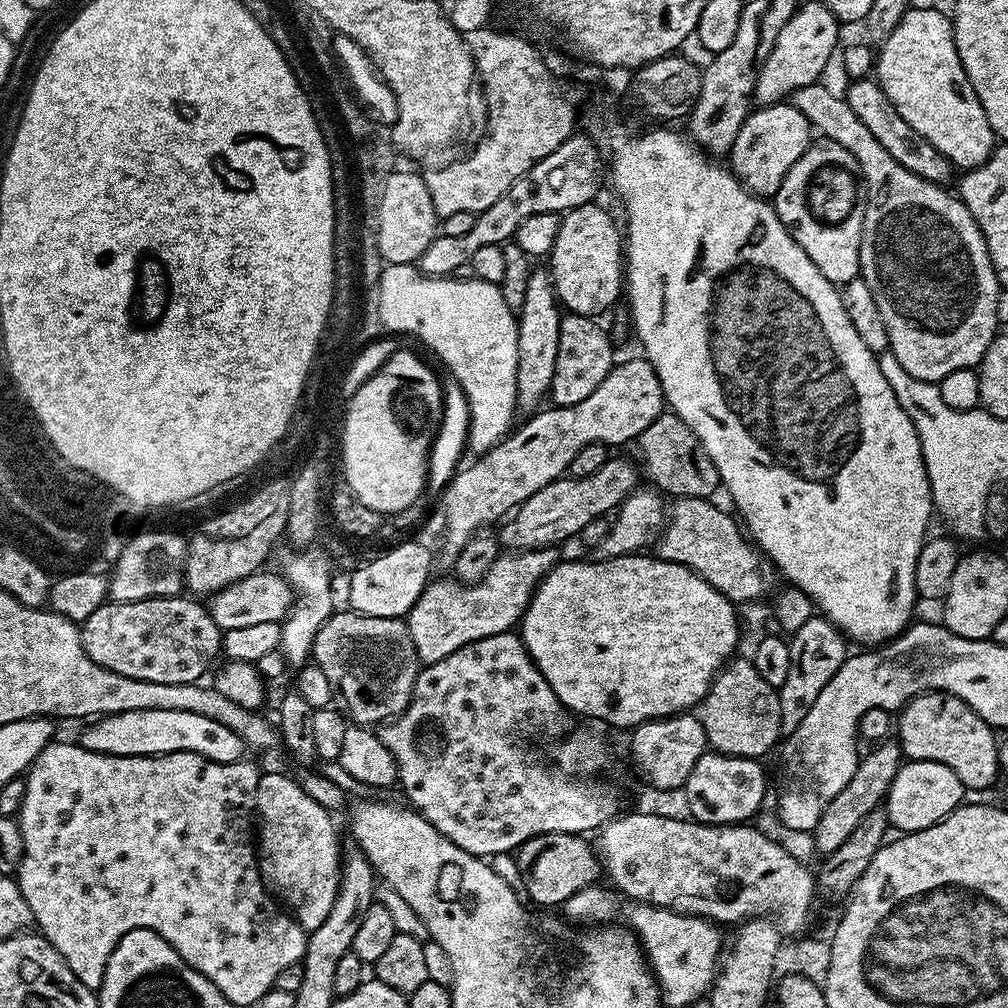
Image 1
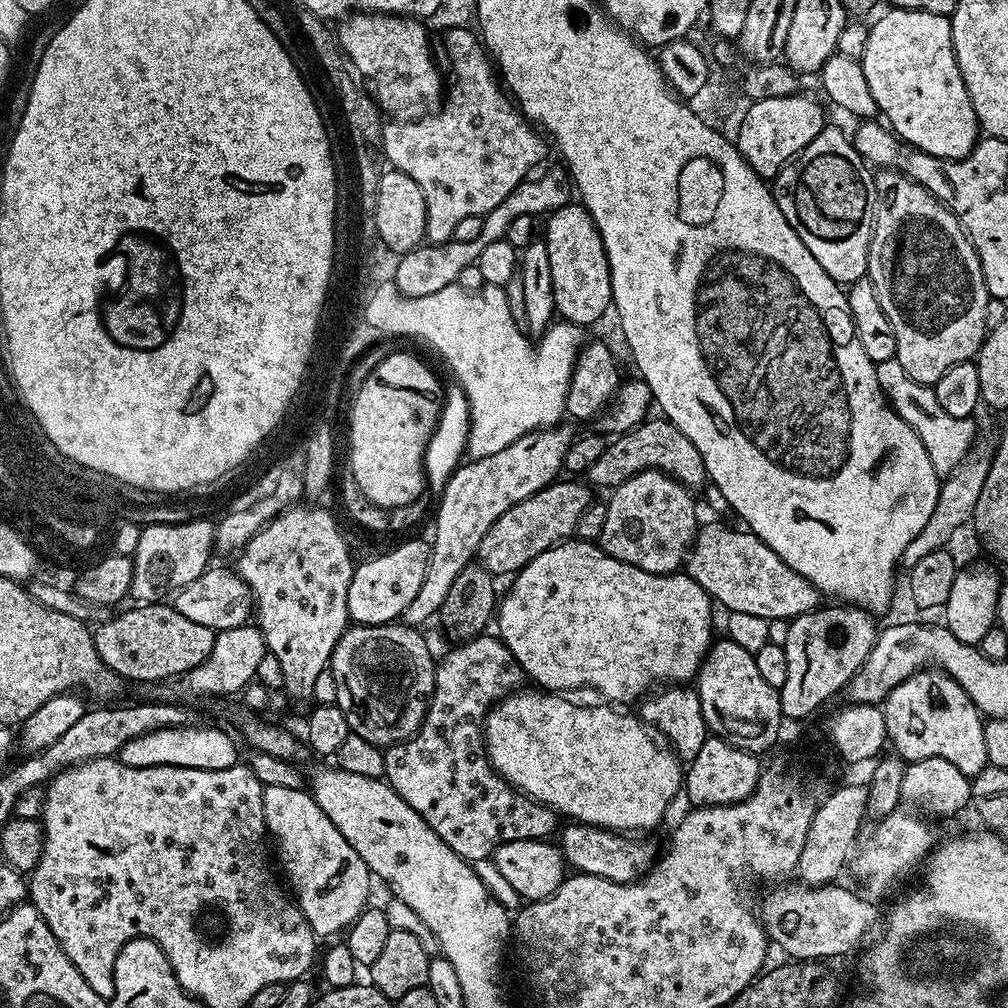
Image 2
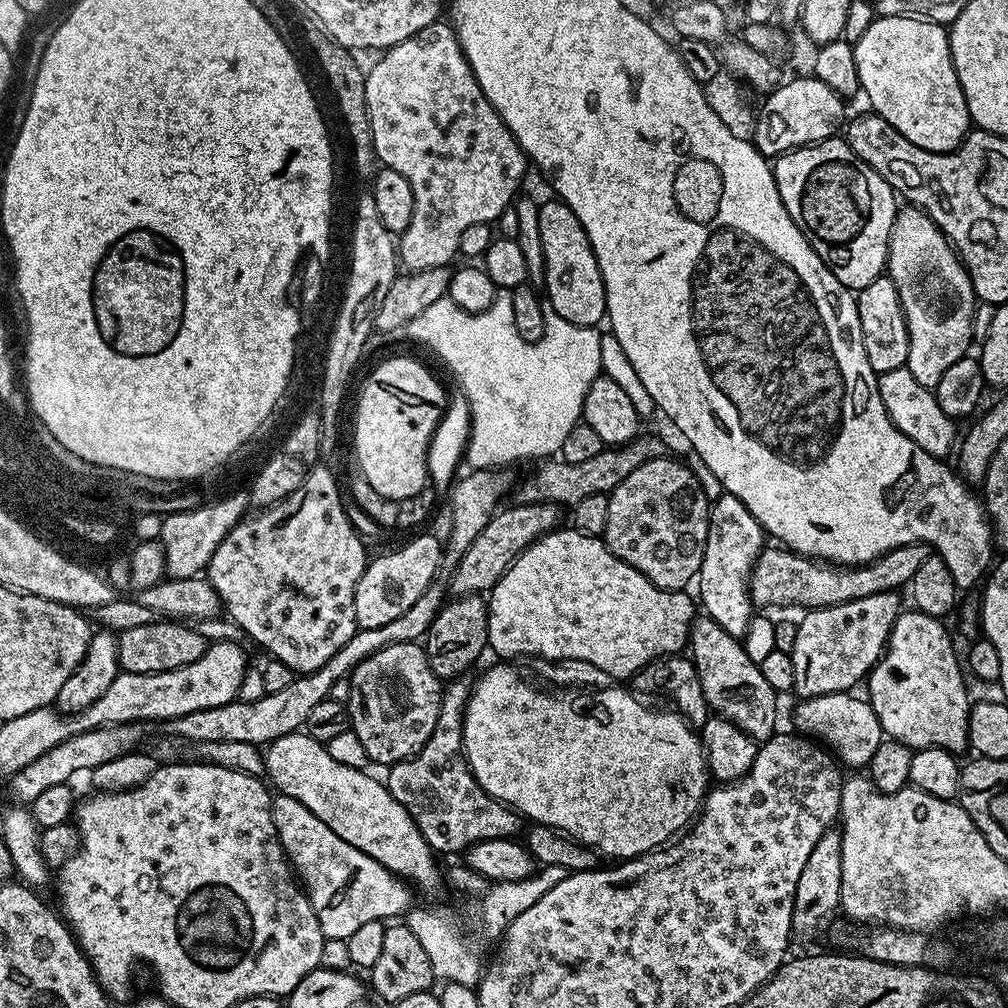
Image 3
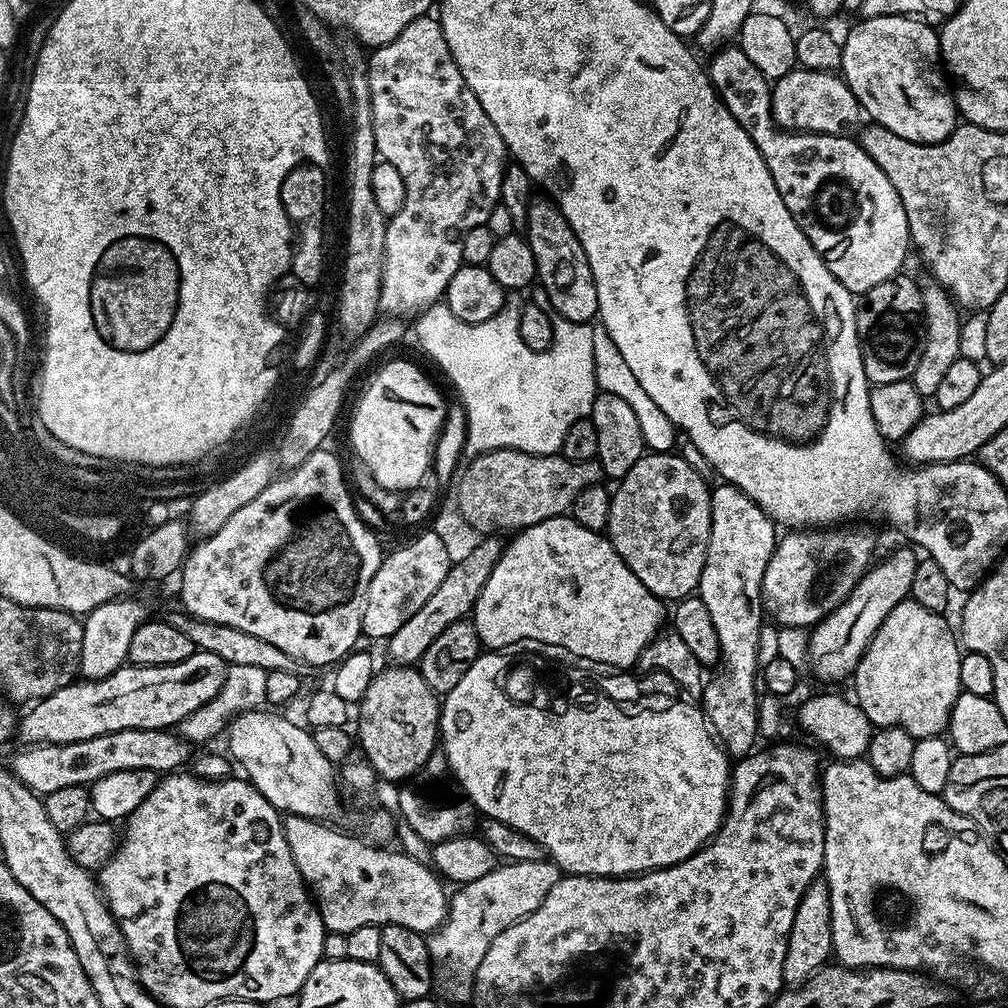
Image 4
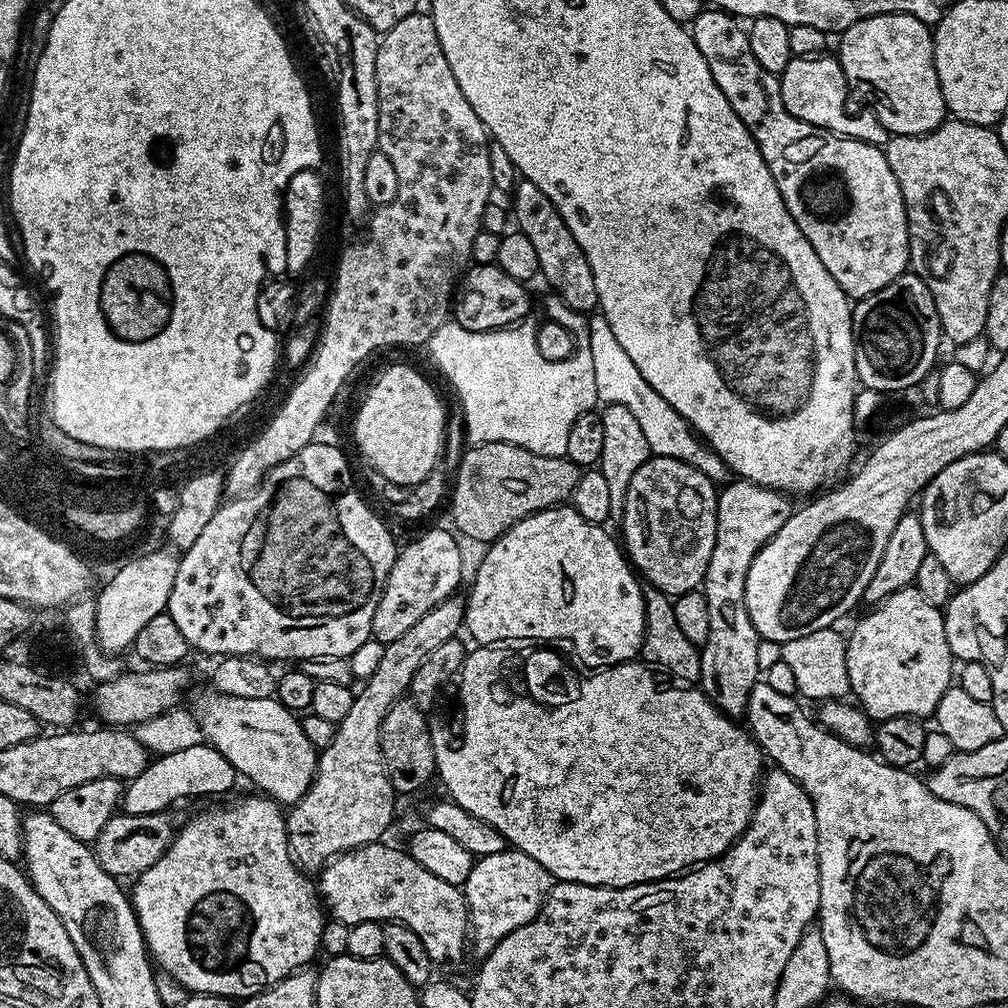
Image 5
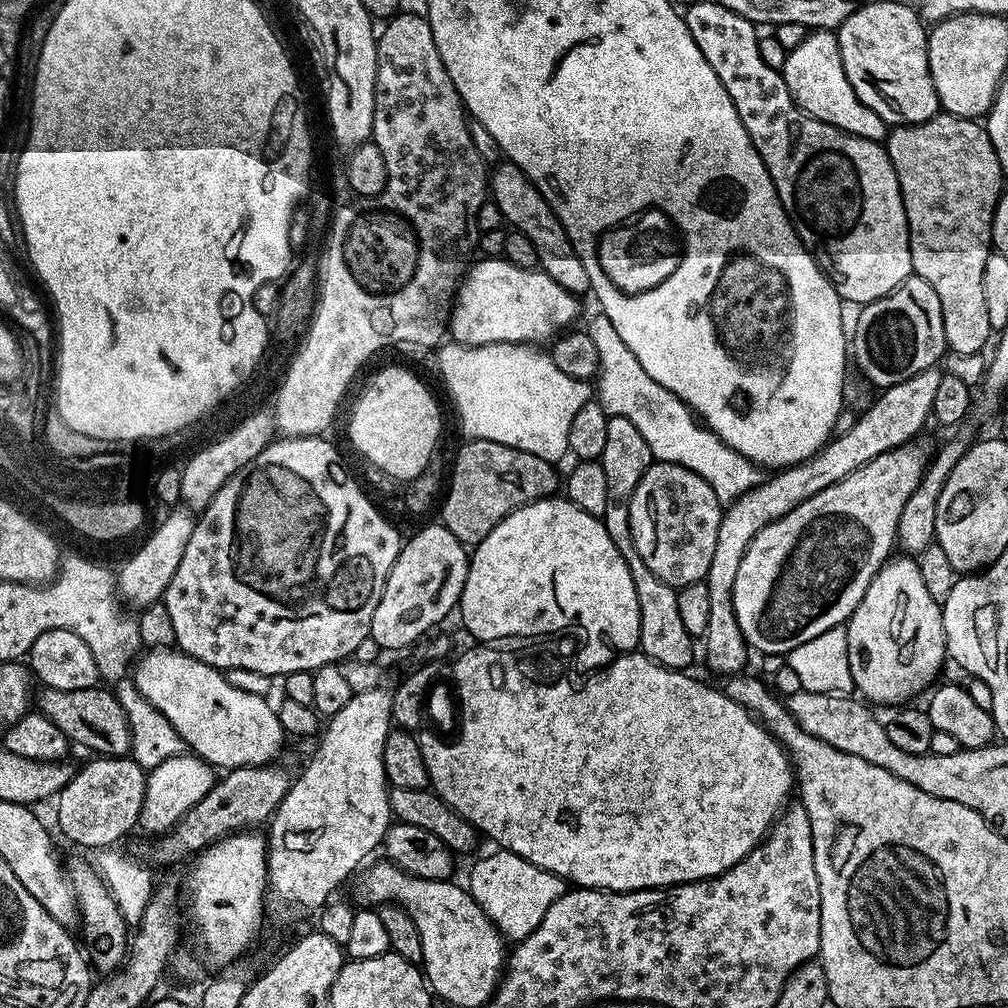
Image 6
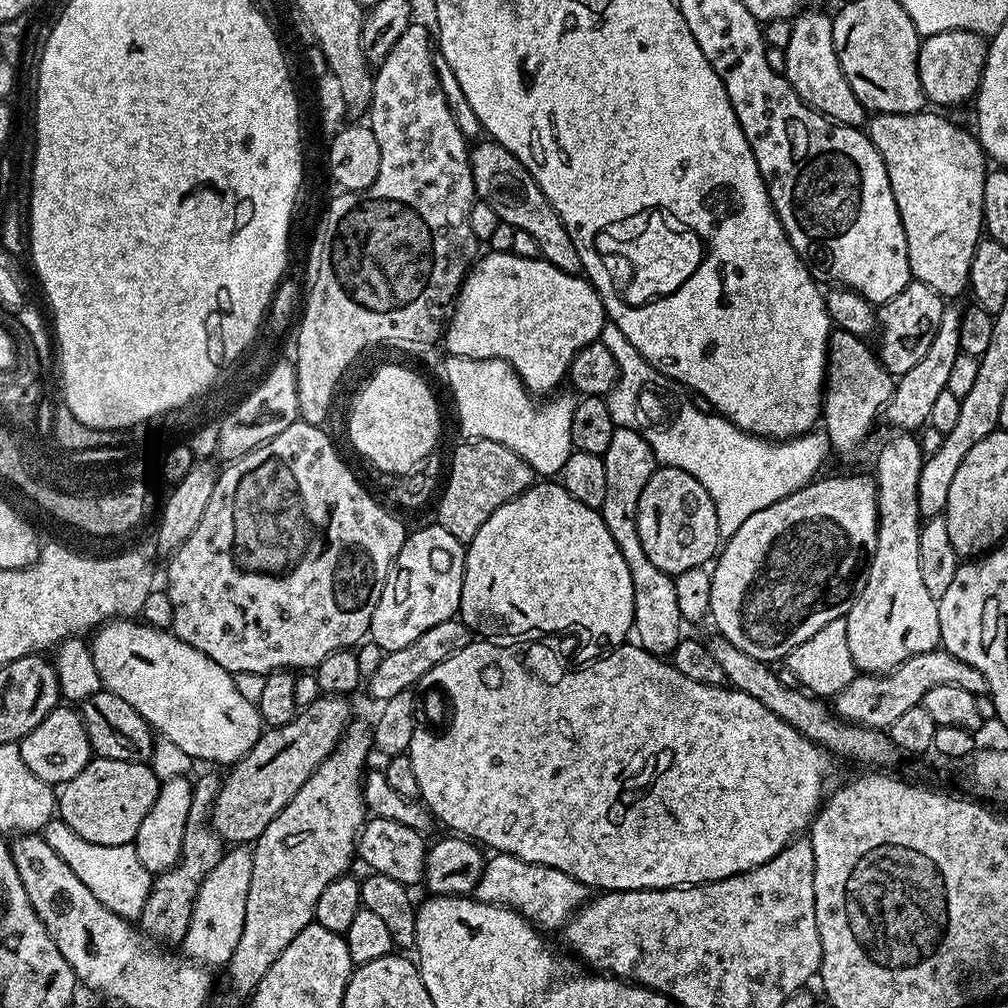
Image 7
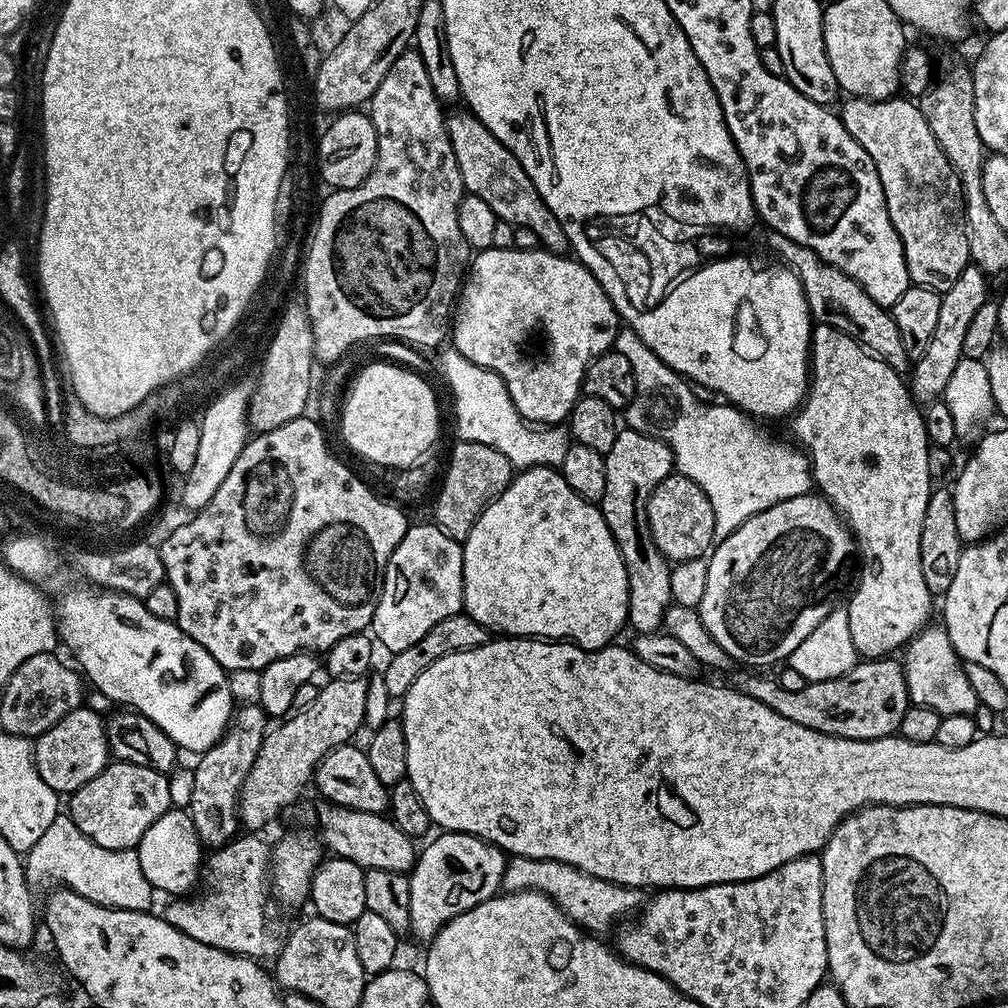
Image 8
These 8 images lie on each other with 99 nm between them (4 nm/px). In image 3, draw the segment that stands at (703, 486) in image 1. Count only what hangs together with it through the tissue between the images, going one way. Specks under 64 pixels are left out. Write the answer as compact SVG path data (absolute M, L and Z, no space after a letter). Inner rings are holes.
M637 435L629 444L619 446L606 446L594 458L582 462L566 462L559 458L549 459L524 485L520 488L519 499L526 504L554 504L557 506L571 506L582 502L589 494L609 494L638 466L642 466L648 460L654 460L658 456L665 455L664 444L656 436Z

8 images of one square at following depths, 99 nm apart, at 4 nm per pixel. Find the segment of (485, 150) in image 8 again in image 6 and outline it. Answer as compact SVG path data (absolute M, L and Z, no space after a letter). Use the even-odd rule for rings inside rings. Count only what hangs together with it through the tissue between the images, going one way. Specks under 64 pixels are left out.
M501 162L490 172L490 199L498 206L498 210L504 216L505 221L515 231L526 234L530 242L534 242L534 250L538 250L538 267L562 290L570 290L577 296L583 297L583 292L590 289L590 274L586 274L586 266L582 266L582 258L574 250L562 222L554 214L554 210L548 204L548 199L536 189L536 183L532 181L520 169L517 164Z

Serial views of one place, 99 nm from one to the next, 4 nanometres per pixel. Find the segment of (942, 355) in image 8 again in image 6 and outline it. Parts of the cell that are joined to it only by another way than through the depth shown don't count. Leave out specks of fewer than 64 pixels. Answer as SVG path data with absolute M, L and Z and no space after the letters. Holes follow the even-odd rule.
M936 366L927 368L922 370L922 374L914 374L914 378L906 382L898 382L883 389L879 393L880 397L844 433L841 431L833 435L820 451L793 468L777 471L771 475L774 477L770 480L761 479L758 486L754 486L723 509L718 526L718 546L714 546L714 562L710 562L706 577L710 590L710 622L702 637L704 656L714 671L724 672L723 674L743 673L744 663L750 655L748 643L738 626L738 618L734 618L732 591L738 565L758 530L782 518L790 510L794 510L794 506L806 502L806 498L814 498L814 494L826 490L826 486L842 482L846 474L854 474L858 466L866 466L866 462L878 458L878 454L886 454L903 444L911 443L923 430L924 423L932 420L932 407L942 375L941 369L938 369Z

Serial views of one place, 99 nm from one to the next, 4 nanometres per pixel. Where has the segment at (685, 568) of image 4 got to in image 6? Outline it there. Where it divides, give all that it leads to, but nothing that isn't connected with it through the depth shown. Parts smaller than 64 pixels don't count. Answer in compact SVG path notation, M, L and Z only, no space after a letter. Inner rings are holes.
M653 462L646 470L646 474L642 474L628 503L628 509L634 546L642 562L650 566L655 576L662 578L662 582L677 590L691 584L699 584L707 577L710 562L714 562L714 546L718 546L722 505L714 490L710 490L710 486L701 476L677 464Z

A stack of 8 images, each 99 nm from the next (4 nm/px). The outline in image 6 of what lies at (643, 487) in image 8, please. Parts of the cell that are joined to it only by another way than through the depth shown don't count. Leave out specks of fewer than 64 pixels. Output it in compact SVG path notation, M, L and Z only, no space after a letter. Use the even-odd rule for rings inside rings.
M608 417L606 426L606 450L602 450L599 458L602 470L606 470L606 514L602 517L606 526L606 534L618 546L618 554L626 558L626 566L630 570L630 578L634 578L634 590L638 594L640 607L640 643L639 651L649 656L656 664L677 670L687 669L692 660L693 637L689 636L686 626L682 626L682 617L678 615L677 589L671 588L662 578L658 578L642 562L638 550L634 546L634 538L630 530L630 510L628 503L646 470L653 464L652 451L646 446L646 438L638 434L634 422L630 418Z

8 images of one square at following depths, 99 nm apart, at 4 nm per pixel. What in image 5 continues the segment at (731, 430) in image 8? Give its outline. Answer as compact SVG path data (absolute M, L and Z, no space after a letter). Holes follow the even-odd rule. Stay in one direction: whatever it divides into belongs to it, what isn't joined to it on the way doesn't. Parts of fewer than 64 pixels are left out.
M602 314L589 315L587 321L587 348L590 350L590 358L594 358L597 401L601 405L626 406L626 410L630 410L630 414L638 418L638 426L642 426L642 434L646 437L652 456L681 460L706 474L706 478L714 482L723 481L725 479L723 476L729 475L730 472L724 459L703 443L701 437L684 421L682 414L678 414L678 410L674 410L674 406L670 406L670 402L666 402L666 398L662 398L662 394L658 394L658 390L654 390L654 386L650 386L646 378L642 378L642 370L638 370L638 366L630 362L630 354L626 354L626 350L622 350L622 346L618 343L618 338L614 338L610 322Z

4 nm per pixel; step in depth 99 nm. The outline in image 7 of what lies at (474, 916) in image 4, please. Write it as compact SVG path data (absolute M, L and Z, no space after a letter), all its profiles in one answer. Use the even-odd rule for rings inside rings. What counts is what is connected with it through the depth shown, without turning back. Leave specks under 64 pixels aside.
M496 852L487 857L484 873L478 882L474 893L475 899L481 900L484 904L498 904L501 908L512 908L520 913L525 920L539 926L541 929L547 928L561 929L571 920L575 912L580 911L589 899L589 889L582 882L578 882L570 874L566 874L557 868L551 868L545 864L531 864L517 856L511 856L509 852Z

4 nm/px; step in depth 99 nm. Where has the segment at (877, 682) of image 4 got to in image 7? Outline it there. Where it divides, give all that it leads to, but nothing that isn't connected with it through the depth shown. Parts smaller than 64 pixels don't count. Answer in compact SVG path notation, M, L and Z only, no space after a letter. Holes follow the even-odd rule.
M896 434L876 456L876 505L880 511L876 553L868 565L864 587L846 617L850 656L864 674L887 674L906 658L937 651L940 643L940 605L926 590L918 567L918 538L922 517L918 510L918 476L926 459L917 437Z

